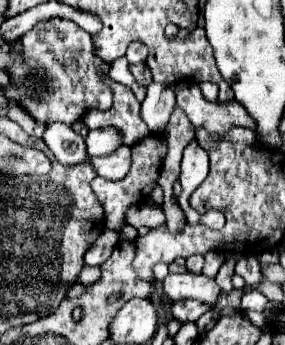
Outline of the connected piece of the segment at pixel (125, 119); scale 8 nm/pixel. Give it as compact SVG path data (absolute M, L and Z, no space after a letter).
M108 78L108 82L112 84L112 92L114 92L112 110L88 112L88 116L84 116L84 124L90 130L112 126L120 132L124 146L134 146L136 142L142 142L144 138L150 136L148 126L140 120L140 102L136 100L136 96L132 94L130 88L118 84L110 78Z

